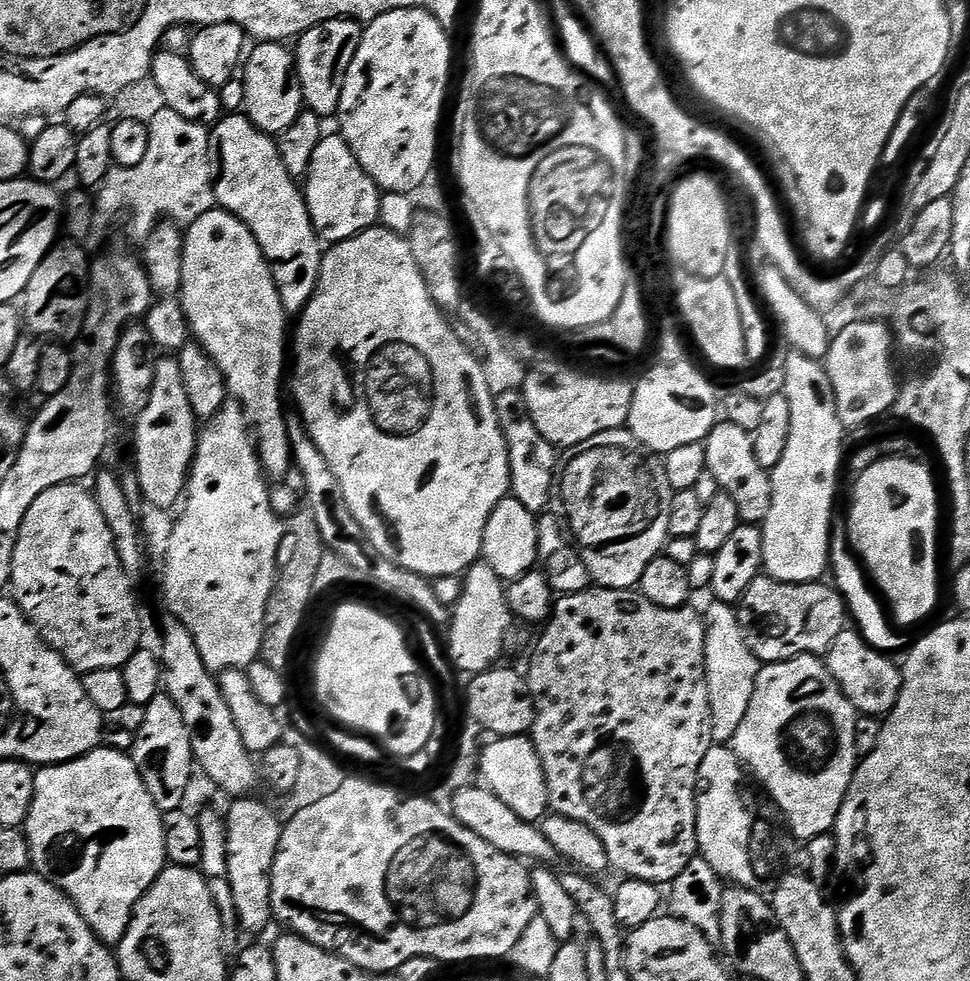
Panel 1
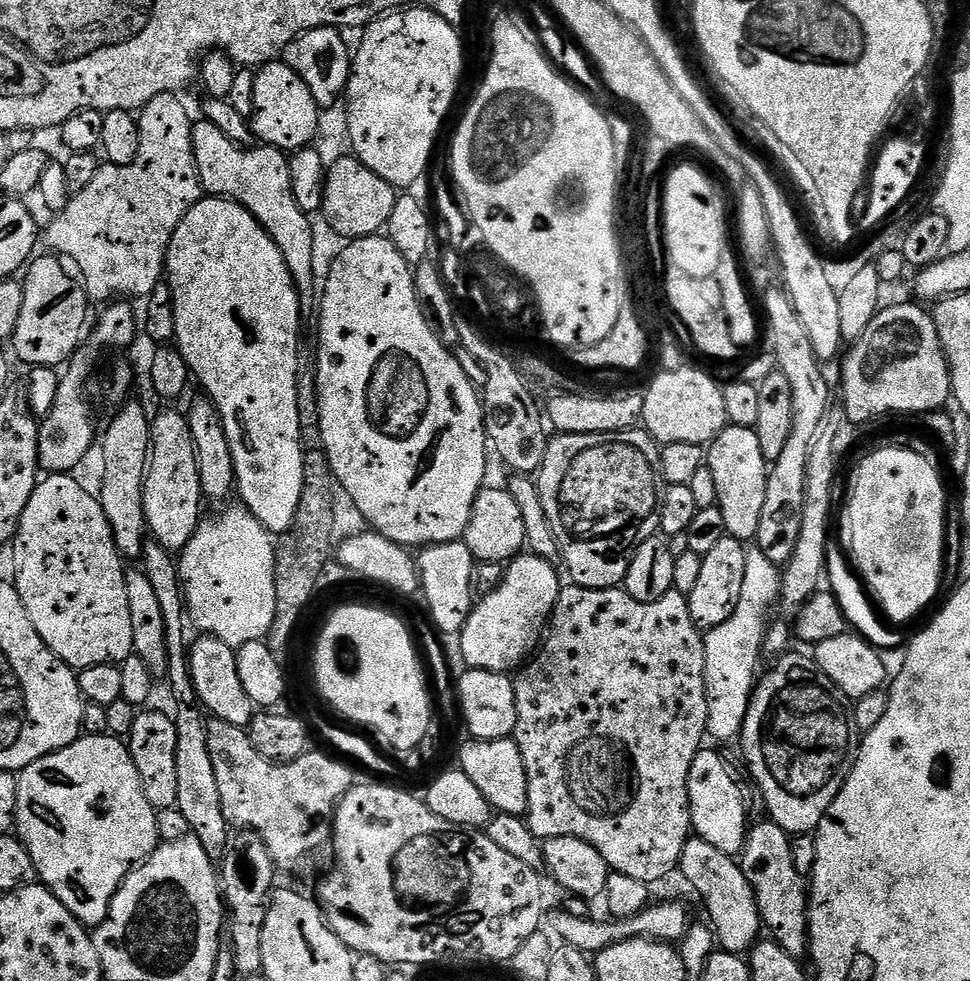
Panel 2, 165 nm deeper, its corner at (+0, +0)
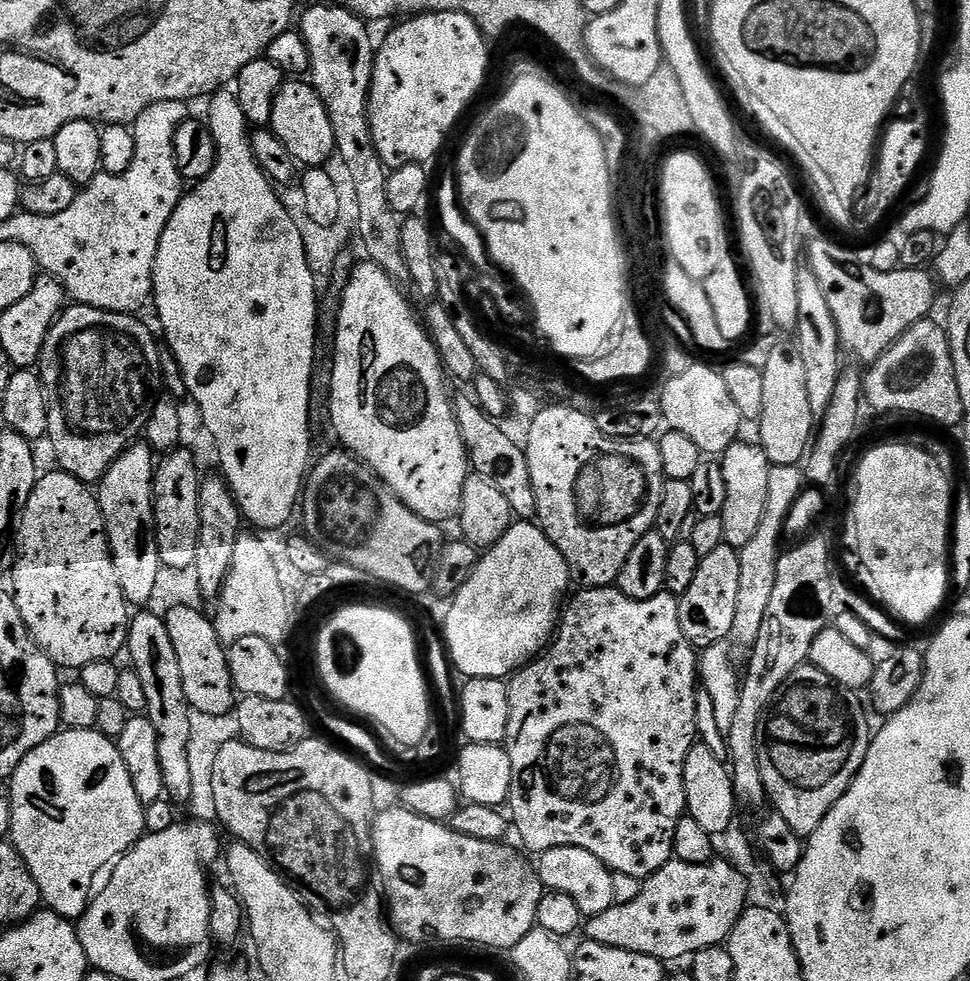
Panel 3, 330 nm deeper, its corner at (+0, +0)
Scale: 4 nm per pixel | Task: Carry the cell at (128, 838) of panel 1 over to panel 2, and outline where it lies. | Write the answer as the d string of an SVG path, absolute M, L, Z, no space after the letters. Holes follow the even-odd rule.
M81 735L80 739L75 740L70 746L52 752L46 758L26 766L18 776L20 789L18 790L18 806L16 807L16 823L14 825L15 835L24 843L30 854L30 858L36 867L39 883L43 884L45 888L49 888L60 899L62 906L66 906L66 910L70 910L70 914L74 914L74 918L78 918L81 924L85 926L100 924L104 919L109 919L116 898L116 891L124 883L124 879L131 874L133 868L143 864L162 843L157 809L153 808L146 798L144 784L134 766L127 743L123 739L121 741L115 740L112 736L114 735Z

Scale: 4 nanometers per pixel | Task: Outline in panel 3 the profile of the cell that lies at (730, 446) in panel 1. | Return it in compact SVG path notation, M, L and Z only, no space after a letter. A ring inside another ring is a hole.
M756 442L732 444L725 450L720 465L722 474L726 477L726 506L720 512L724 543L739 550L746 546L746 542L750 542L750 538L754 538L754 534L758 534L758 526L762 522L768 501L770 470L773 465L768 463L768 455Z

